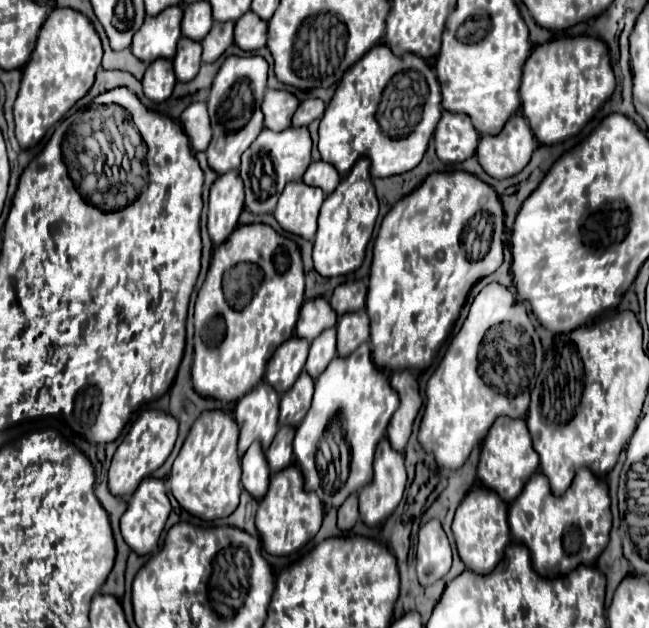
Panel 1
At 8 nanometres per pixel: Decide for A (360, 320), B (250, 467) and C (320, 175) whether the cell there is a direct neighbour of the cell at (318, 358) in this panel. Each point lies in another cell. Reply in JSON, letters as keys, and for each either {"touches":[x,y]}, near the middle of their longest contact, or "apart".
{"A":{"touches":[335,341]},"B":"apart","C":"apart"}

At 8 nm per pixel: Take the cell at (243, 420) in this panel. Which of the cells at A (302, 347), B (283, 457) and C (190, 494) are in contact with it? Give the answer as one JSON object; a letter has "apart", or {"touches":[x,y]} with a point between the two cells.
{"A":{"touches":[272,387]},"B":{"touches":[273,439]},"C":{"touches":[238,434]}}

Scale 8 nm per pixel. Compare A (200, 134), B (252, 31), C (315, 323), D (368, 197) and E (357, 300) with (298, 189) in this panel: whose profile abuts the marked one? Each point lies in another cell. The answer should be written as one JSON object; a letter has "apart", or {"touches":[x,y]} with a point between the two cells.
{"A":"apart","B":"apart","C":"apart","D":{"touches":[318,216]},"E":"apart"}

